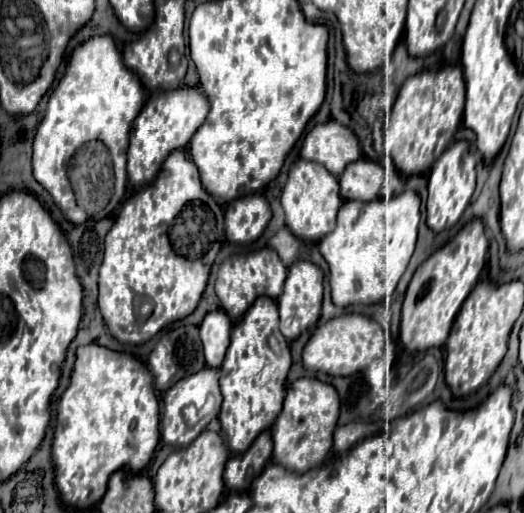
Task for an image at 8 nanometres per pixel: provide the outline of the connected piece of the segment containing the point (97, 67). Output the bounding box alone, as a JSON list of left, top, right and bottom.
[33,35,145,225]

